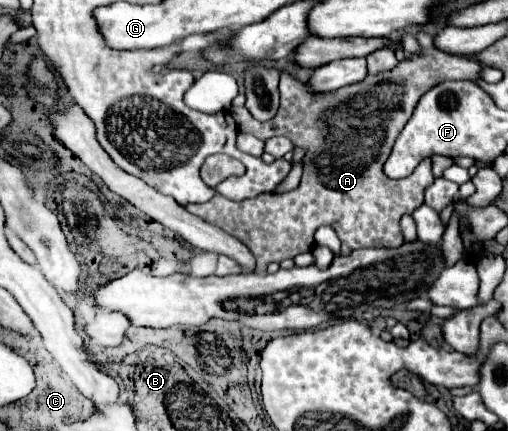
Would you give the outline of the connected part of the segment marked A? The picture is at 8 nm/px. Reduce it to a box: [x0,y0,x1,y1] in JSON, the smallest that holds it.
[186,30,482,274]

